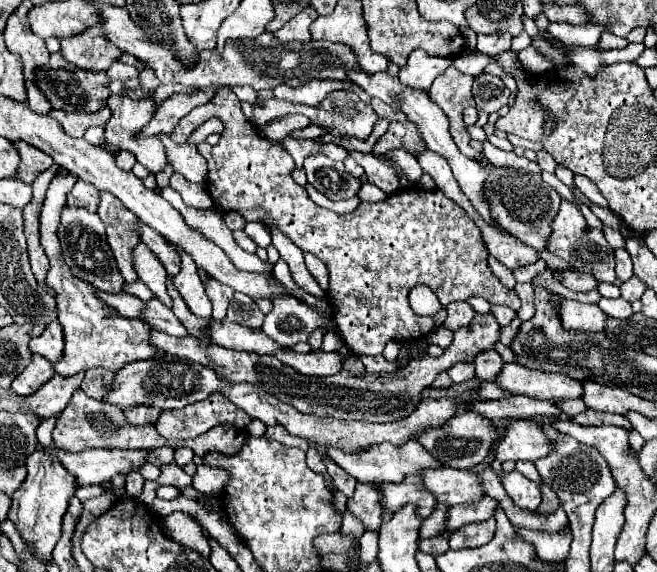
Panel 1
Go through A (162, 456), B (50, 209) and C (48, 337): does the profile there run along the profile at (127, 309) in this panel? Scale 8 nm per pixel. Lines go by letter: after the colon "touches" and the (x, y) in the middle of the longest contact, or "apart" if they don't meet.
A: apart
B: touches (110, 307)
C: apart

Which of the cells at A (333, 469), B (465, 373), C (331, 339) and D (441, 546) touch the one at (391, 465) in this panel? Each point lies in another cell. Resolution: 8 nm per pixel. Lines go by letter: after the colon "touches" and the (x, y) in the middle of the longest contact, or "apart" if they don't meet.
A: touches (340, 466)
B: apart
C: apart
D: apart

